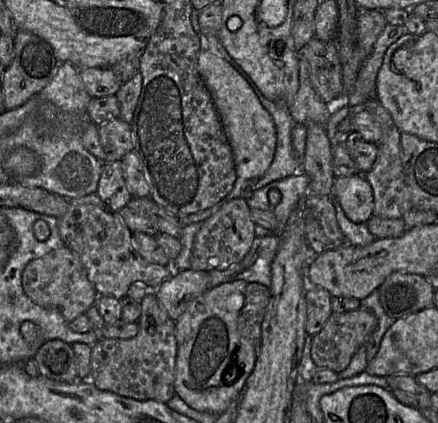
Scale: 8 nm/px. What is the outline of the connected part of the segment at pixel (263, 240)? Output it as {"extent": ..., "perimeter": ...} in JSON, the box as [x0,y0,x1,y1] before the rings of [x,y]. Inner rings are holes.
{"extent":[209,236,280,287],"perimeter":[[[279,236],[255,237],[246,256],[237,264],[224,270],[209,272],[210,286],[244,280],[247,283],[260,283],[266,287],[271,286],[271,264],[280,244]]]}

